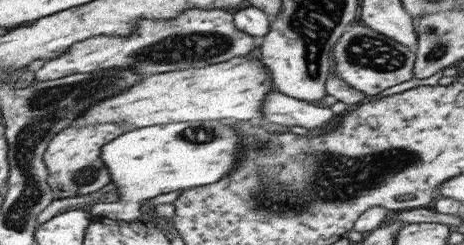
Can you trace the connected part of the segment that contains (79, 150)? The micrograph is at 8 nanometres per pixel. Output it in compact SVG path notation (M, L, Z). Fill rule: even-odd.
M91 124L90 126L69 126L60 132L46 150L44 162L50 173L49 183L58 198L74 198L98 192L113 182L109 168L101 159L106 144L127 133L125 124Z

